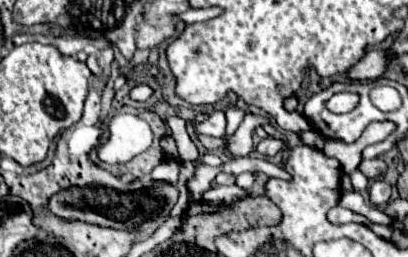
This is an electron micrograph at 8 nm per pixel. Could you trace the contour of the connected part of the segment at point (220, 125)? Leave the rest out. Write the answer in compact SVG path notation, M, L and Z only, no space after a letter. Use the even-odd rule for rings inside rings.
M216 112L216 114L212 114L206 122L198 124L196 130L198 130L200 134L206 134L206 136L224 138L224 130L226 130L226 118L224 118L224 112Z

